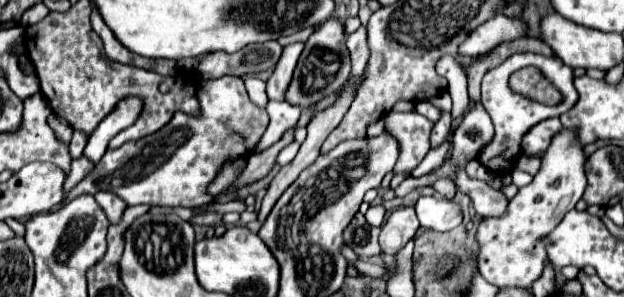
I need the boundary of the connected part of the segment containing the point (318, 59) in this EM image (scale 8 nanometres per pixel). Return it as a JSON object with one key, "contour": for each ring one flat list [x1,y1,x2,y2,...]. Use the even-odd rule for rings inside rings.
{"contour":[[329,18,305,42,305,50,297,62,297,68,293,72,289,88,285,92,285,102,293,104,293,106,301,106,301,108,313,106,319,100,323,100,325,96,329,96,331,92,335,92,347,80,349,70,351,70,351,58,345,48,343,24,337,18],[297,88,301,90,301,96,297,96]]}

